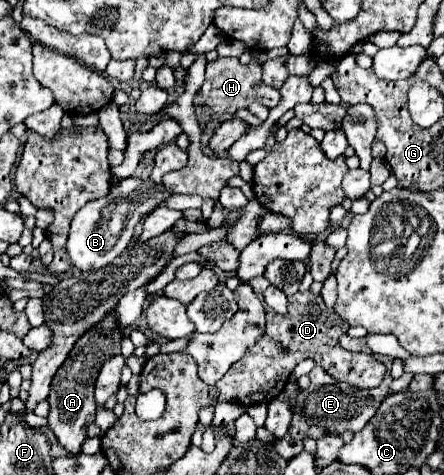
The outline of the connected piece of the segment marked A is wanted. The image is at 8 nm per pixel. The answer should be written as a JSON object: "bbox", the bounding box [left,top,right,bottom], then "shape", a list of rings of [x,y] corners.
{"bbox":[49,312,123,454],"shape":[[[111,312],[105,320],[101,320],[101,324],[97,324],[95,328],[91,328],[89,332],[85,332],[85,336],[81,336],[81,340],[75,344],[73,352],[69,354],[69,360],[65,360],[65,364],[59,368],[57,376],[53,378],[51,384],[51,392],[49,392],[49,428],[55,432],[59,444],[71,452],[71,454],[79,454],[81,446],[87,438],[87,426],[91,422],[95,422],[95,398],[93,398],[93,386],[95,380],[99,376],[101,364],[105,364],[105,360],[109,360],[109,356],[115,356],[117,352],[121,352],[121,338],[123,332],[115,326],[115,314]]]}

